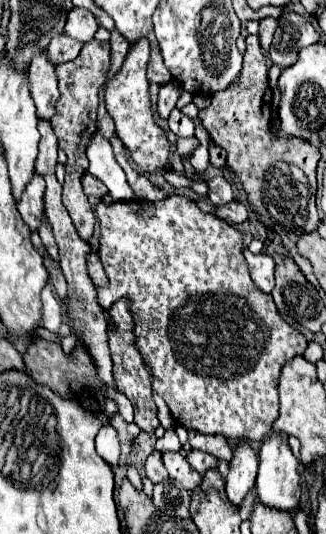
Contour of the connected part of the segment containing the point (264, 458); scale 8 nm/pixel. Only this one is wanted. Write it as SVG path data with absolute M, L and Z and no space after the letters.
M273 435L267 439L259 451L259 473L257 473L257 493L263 505L269 509L279 509L279 511L293 511L299 505L301 499L301 479L297 473L299 461L291 453L289 445L285 439L279 435Z

